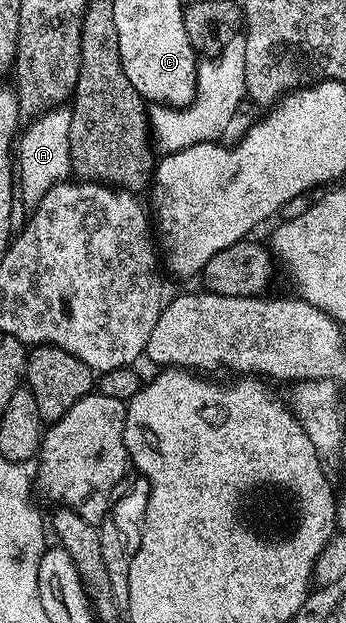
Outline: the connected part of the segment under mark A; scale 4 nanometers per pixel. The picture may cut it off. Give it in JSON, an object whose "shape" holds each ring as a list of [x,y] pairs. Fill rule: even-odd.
{"shape":[[[63,105],[52,107],[50,111],[34,116],[28,123],[31,124],[22,128],[17,139],[17,191],[28,203],[28,208],[33,209],[55,183],[64,182],[72,174],[69,145],[71,112]]]}

